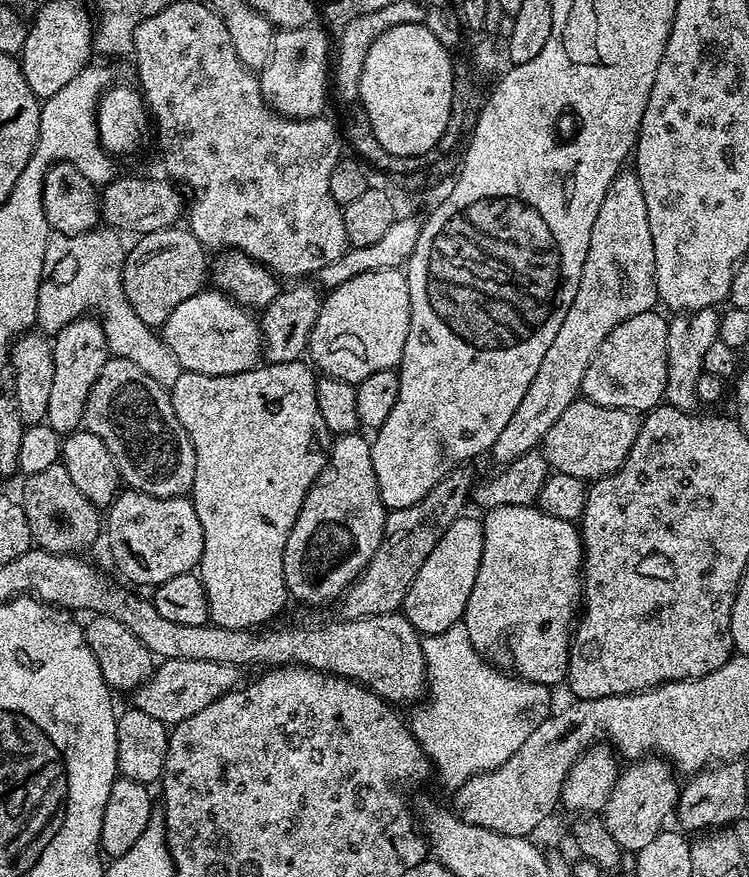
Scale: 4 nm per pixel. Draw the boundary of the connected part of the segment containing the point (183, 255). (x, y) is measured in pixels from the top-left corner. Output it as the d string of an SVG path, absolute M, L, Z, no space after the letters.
M184 226L146 232L124 257L122 283L128 305L150 326L162 326L186 298L198 294L210 276L210 256L204 244Z

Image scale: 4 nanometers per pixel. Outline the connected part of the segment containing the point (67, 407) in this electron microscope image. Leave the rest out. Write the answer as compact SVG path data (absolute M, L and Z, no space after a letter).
M91 315L70 322L52 340L54 358L54 383L50 389L50 406L46 423L56 432L67 434L84 424L84 411L88 405L94 382L102 374L102 366L110 359L103 323Z

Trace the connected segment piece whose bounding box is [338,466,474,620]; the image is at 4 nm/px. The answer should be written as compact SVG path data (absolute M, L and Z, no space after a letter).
M471 467L456 468L426 498L414 502L414 506L393 508L384 518L384 537L370 562L348 589L339 597L339 619L364 620L367 616L381 616L391 612L400 612L404 607L404 599L418 574L422 570L422 562L430 555L430 550L438 546L438 538L450 530L452 523L459 516L465 515L464 508L470 504L474 492Z

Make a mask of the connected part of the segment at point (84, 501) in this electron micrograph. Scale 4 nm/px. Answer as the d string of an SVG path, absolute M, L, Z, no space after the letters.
M63 463L55 464L48 467L47 470L41 470L39 474L27 477L23 481L24 496L22 495L22 503L24 505L24 513L30 522L30 530L32 531L33 541L46 552L59 552L61 554L76 554L87 544L92 544L96 540L96 535L102 532L102 512L97 505L90 502L90 498L86 498L86 494L82 494L82 490L78 490L78 486L74 486L74 482L70 479L70 474L64 469Z

